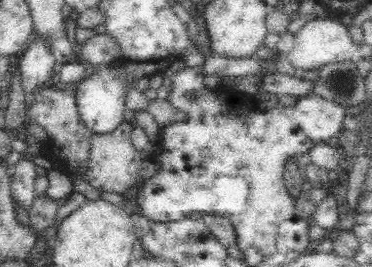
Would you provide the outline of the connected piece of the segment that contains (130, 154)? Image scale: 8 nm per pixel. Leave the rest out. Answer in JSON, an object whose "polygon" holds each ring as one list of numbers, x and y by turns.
{"polygon":[[126,119,114,132,91,136,89,162,85,168,84,180,101,193,115,192,115,194,123,195,135,185,136,180,140,177,139,171,143,168,145,159,137,152,132,143,132,128,133,126]]}

